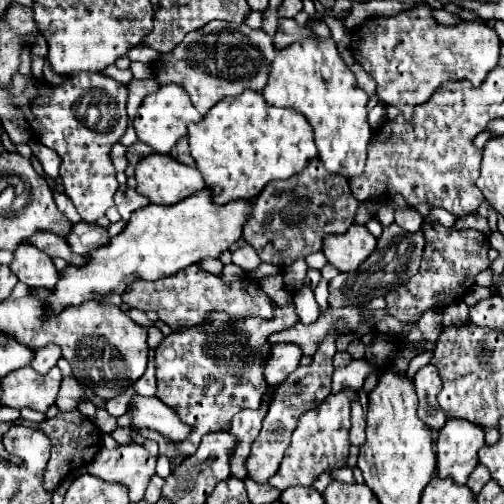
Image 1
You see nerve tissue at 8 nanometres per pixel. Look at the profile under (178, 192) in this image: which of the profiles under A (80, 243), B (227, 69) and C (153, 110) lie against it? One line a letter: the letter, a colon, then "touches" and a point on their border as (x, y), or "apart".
A: apart
B: apart
C: touches (161, 153)

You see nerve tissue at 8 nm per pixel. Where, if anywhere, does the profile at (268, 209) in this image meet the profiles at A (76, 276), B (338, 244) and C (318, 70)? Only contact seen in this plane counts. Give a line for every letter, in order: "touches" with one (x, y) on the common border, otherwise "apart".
A: touches (247, 218)
B: touches (334, 233)
C: touches (331, 172)

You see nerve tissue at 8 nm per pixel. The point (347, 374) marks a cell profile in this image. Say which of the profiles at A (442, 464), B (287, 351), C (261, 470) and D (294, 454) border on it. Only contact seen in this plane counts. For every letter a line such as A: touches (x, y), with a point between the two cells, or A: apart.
A: apart
B: apart
C: touches (331, 379)
D: touches (345, 388)

